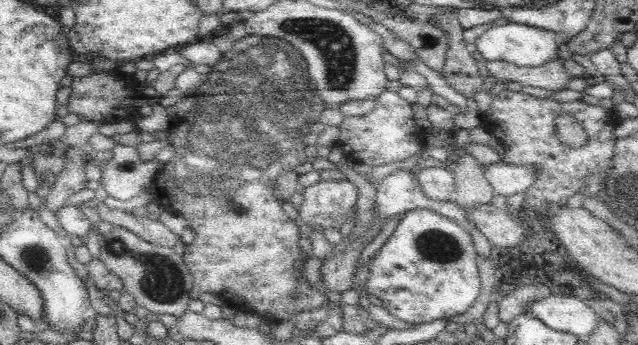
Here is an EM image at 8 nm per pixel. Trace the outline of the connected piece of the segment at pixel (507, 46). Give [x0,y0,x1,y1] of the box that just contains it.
[474,21,559,67]

